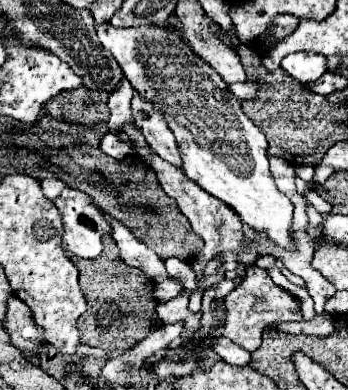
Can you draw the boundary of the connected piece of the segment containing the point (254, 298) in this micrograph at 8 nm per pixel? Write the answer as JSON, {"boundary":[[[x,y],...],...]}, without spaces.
{"boundary":[[[256,266],[248,268],[242,282],[224,298],[224,306],[226,306],[226,320],[224,320],[224,332],[222,334],[248,352],[254,352],[260,346],[262,330],[266,324],[302,320],[298,302],[288,292],[278,288],[270,280],[266,270],[256,268]]]}

